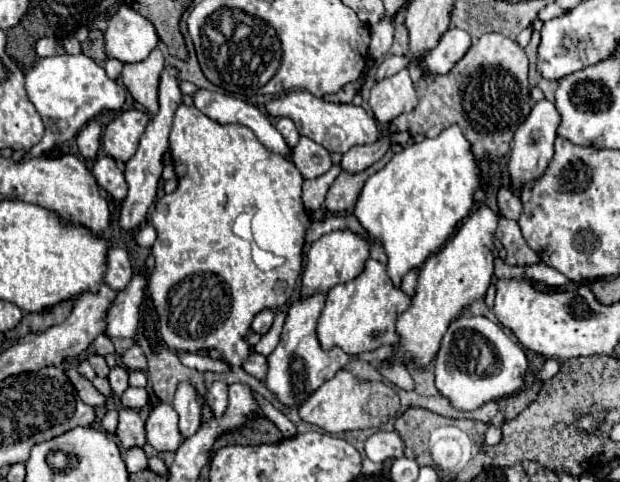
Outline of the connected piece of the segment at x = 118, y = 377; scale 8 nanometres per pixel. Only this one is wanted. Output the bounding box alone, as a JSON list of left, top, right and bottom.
[109,367,129,397]

